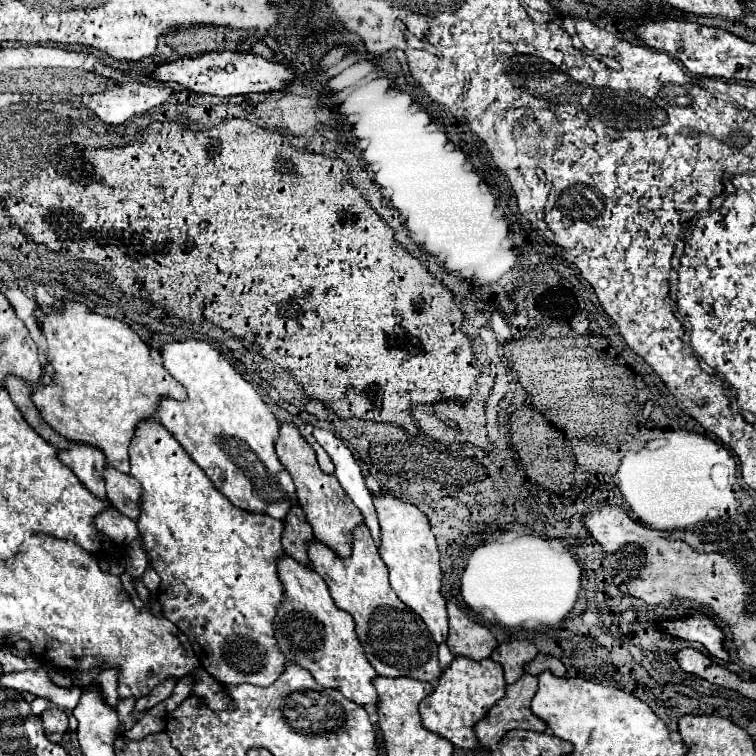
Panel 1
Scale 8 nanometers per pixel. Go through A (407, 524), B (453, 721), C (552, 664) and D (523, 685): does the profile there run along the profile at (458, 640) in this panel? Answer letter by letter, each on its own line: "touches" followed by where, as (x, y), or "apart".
A: touches (448, 620)
B: touches (472, 658)
C: apart
D: apart

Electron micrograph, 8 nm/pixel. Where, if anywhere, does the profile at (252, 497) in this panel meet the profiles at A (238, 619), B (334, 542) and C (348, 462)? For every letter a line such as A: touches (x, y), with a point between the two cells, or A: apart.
A: touches (208, 476)
B: touches (283, 465)
C: apart

